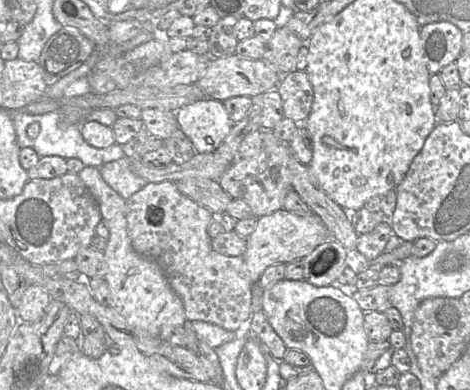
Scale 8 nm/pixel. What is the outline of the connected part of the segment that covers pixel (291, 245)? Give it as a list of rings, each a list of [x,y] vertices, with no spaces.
[[[281,208],[259,217],[255,230],[246,238],[247,248],[242,256],[251,282],[253,284],[258,282],[269,266],[300,260],[329,239],[331,239],[330,232],[314,213],[298,215]]]

